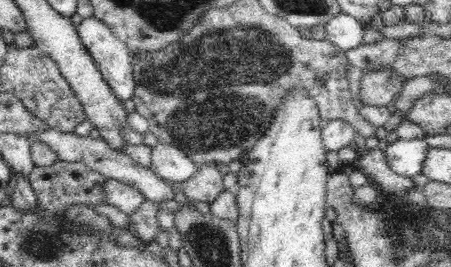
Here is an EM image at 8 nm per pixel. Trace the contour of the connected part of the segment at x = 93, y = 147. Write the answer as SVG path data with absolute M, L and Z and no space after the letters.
M50 128L49 130L37 131L37 133L31 133L27 137L29 141L36 142L39 140L51 147L51 150L55 151L57 157L61 161L66 162L83 162L89 169L93 169L94 172L103 175L104 178L114 179L133 187L136 187L146 199L155 201L157 204L167 199L173 199L175 197L175 191L173 190L173 183L162 180L151 168L143 167L139 163L135 162L132 158L129 158L123 152L115 151L108 146L108 143L103 139L93 139L90 136L79 136L73 132L65 133L59 130Z

